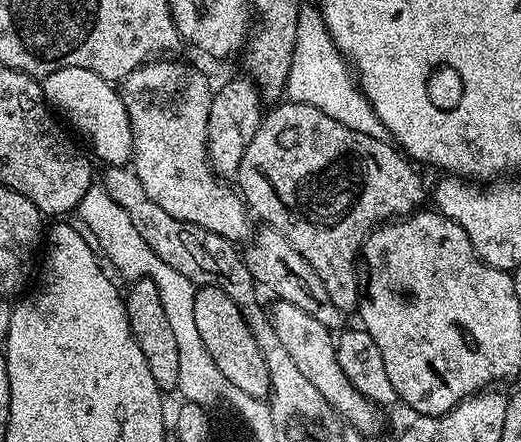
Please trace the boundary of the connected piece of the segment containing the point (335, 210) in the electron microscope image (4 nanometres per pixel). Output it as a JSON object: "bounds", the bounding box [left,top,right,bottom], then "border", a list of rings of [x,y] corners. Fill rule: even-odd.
{"bounds":[235,101,427,312],"border":[[[285,101],[262,117],[255,140],[251,140],[247,152],[243,152],[235,179],[236,189],[250,211],[256,217],[258,214],[266,227],[287,236],[287,240],[295,244],[295,252],[315,268],[315,276],[323,280],[331,304],[343,312],[356,311],[363,297],[363,282],[360,277],[357,279],[357,262],[359,266],[365,238],[378,226],[422,209],[427,202],[427,186],[425,190],[425,182],[417,171],[420,169],[392,141],[363,136],[363,132],[355,132],[339,124],[339,120],[331,120],[331,116],[319,112],[319,108],[311,108],[311,104]]]}

